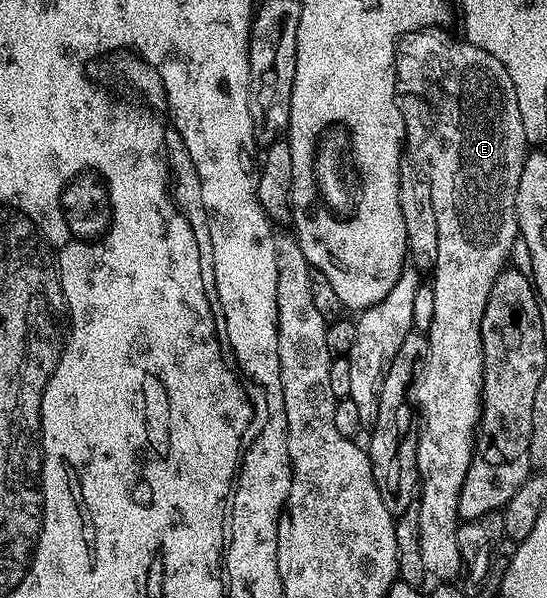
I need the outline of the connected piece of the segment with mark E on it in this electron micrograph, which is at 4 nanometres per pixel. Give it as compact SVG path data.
M427 27L424 31L414 31L404 35L399 41L395 60L395 94L399 100L399 108L407 126L406 146L415 156L424 175L427 176L433 197L433 213L437 213L437 265L433 272L433 321L425 332L429 341L427 363L419 372L413 384L413 403L417 408L417 469L419 470L419 489L417 492L417 510L419 513L419 532L421 533L421 565L428 576L435 581L455 581L463 571L461 553L457 549L457 529L460 525L459 498L461 485L465 481L465 473L469 469L471 451L475 447L475 432L479 429L479 417L483 406L483 346L481 345L481 317L485 313L485 305L489 301L489 293L493 289L493 281L508 266L511 250L516 239L520 238L519 223L515 219L515 194L521 181L521 169L529 154L529 144L525 137L525 128L521 126L521 109L517 109L517 93L513 89L513 77L505 73L505 65L497 61L497 57L489 57L485 49L477 49L472 43L460 41L458 38L447 39L443 29Z

